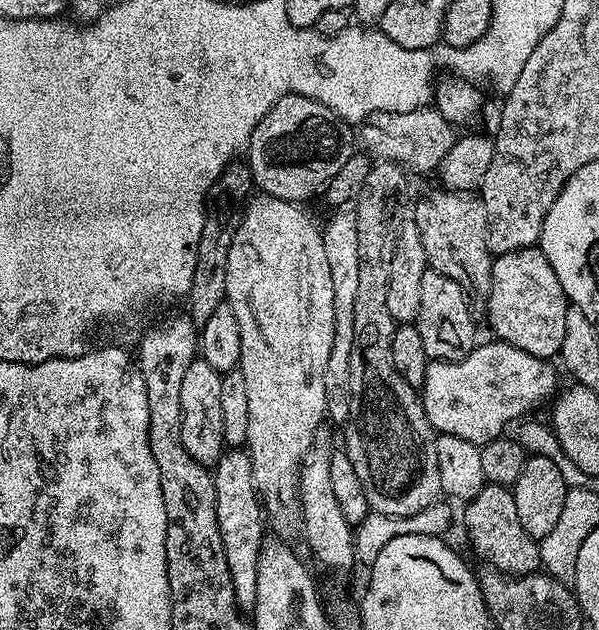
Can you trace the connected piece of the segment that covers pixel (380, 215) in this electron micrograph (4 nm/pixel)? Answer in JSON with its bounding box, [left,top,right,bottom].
[343,160,441,516]

